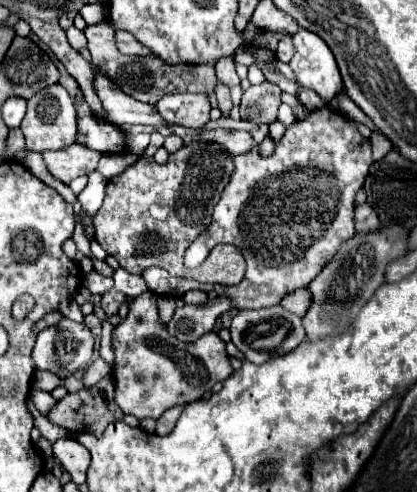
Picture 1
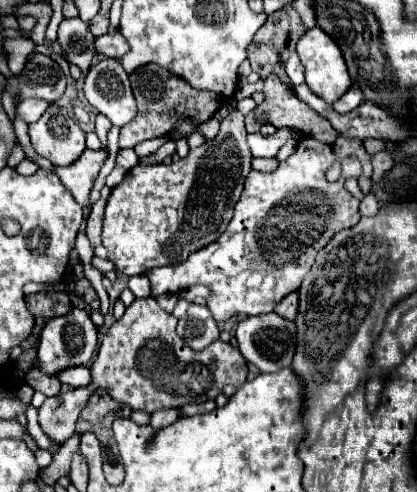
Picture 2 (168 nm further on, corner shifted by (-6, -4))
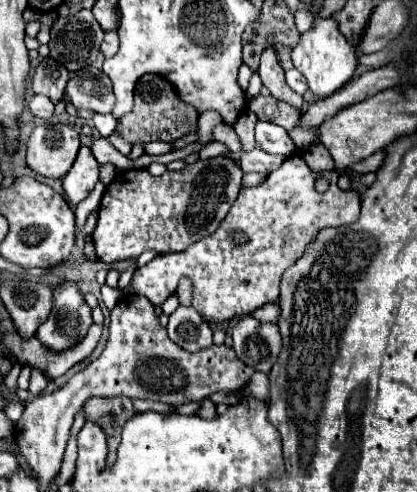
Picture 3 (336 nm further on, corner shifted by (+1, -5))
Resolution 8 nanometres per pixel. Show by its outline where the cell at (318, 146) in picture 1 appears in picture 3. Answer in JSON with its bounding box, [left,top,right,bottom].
[133,153,359,323]

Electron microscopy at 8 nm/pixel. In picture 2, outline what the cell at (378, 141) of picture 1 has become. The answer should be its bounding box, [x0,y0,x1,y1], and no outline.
[372,150,394,182]

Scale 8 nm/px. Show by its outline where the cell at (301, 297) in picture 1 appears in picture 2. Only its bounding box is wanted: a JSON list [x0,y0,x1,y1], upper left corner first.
[274,292,298,320]

